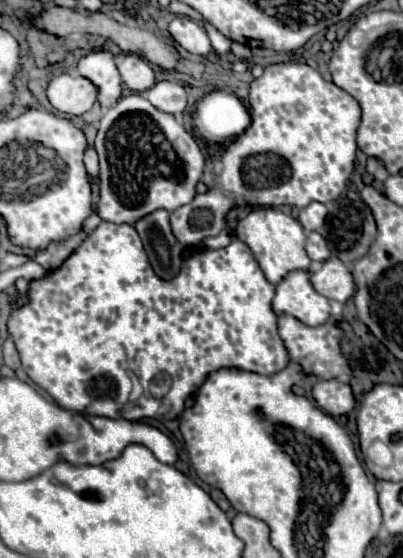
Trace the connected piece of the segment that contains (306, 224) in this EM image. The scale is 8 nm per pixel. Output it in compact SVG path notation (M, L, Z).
M311 203L299 211L299 223L305 231L319 231L325 223L327 207L323 203Z

